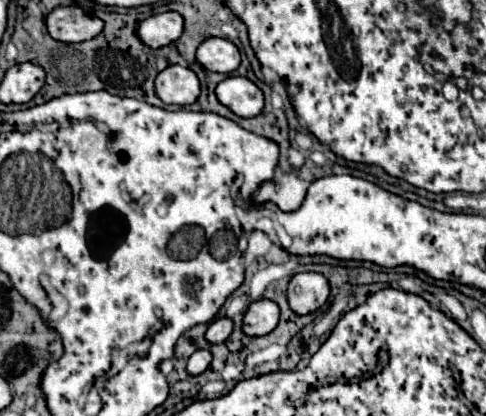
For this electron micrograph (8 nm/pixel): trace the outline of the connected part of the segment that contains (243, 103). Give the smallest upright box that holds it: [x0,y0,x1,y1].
[216,77,264,117]

